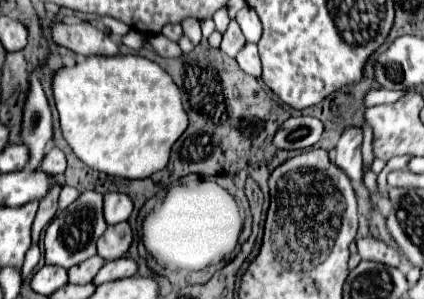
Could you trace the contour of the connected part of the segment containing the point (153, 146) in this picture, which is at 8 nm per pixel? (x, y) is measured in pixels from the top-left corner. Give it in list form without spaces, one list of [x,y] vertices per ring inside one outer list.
[[[134,54],[112,58],[78,58],[76,66],[62,68],[56,72],[52,90],[60,114],[62,136],[70,144],[74,154],[92,170],[118,178],[140,180],[164,170],[170,158],[172,144],[182,136],[182,132],[190,124],[190,118],[182,108],[180,88],[174,84],[174,80],[152,60]]]

